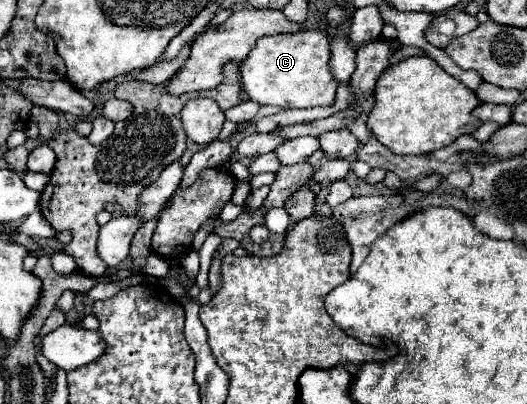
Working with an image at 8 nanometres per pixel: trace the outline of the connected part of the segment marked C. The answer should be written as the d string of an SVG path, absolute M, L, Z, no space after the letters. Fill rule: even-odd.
M321 30L295 34L273 34L257 40L253 52L241 62L241 88L245 96L261 106L315 108L331 106L337 82L329 74L329 36Z

